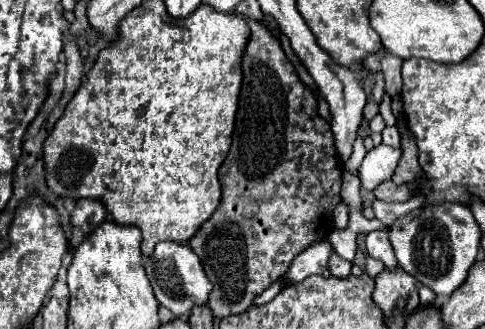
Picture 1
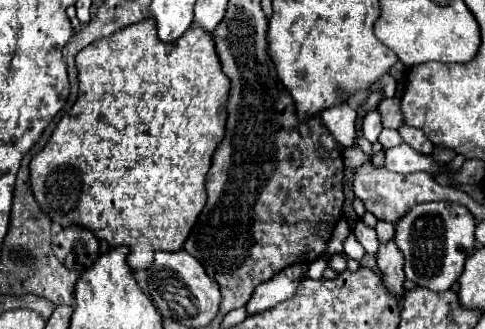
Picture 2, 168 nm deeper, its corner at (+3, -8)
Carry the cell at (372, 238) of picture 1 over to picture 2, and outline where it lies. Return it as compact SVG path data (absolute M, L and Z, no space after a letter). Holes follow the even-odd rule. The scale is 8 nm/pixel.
M358 222L354 226L354 236L364 246L364 250L368 254L376 254L378 252L378 238L376 238L376 230L374 228L368 228L362 222Z

